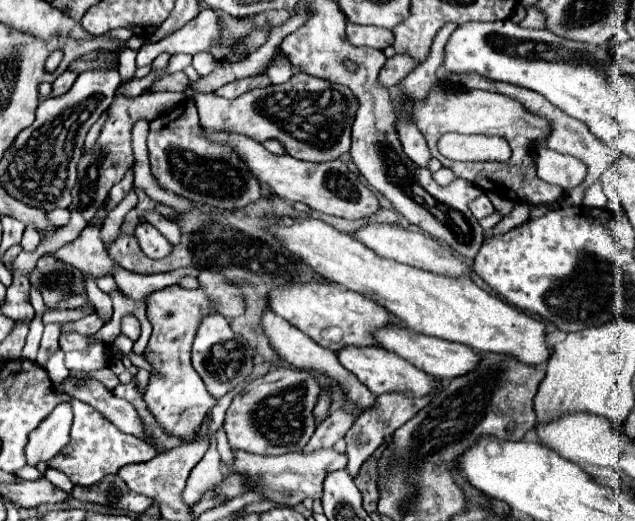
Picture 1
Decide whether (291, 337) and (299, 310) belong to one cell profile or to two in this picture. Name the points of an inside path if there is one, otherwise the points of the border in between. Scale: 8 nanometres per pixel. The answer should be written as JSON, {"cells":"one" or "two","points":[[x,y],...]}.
{"cells":"two","points":[[270,311],[275,312],[278,316],[292,324],[292,326],[304,332],[306,336],[312,338],[322,348],[327,348],[329,351],[337,353]]}

